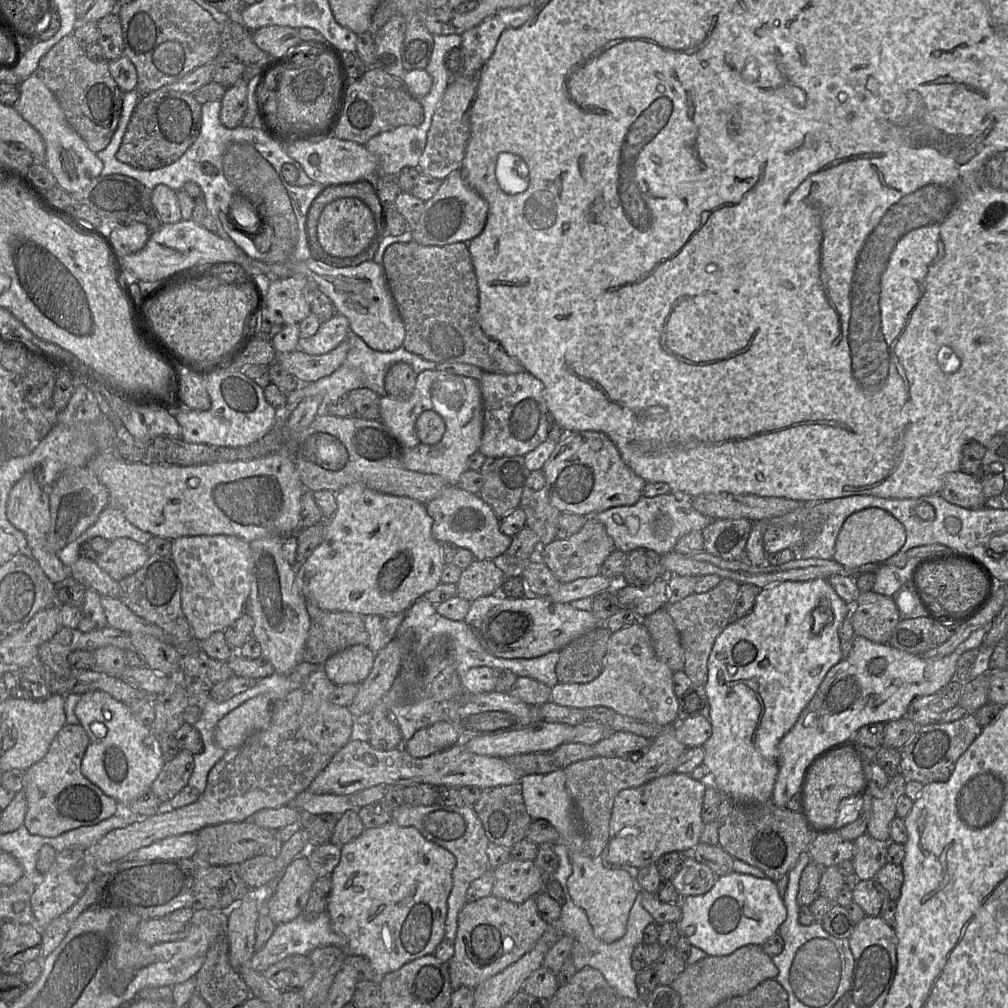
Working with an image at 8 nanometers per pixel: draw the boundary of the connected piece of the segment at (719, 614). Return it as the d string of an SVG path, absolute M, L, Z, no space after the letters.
M723 578L712 590L706 593L693 593L666 609L674 620L685 652L684 672L693 685L705 686L708 680L708 659L716 639L732 623L733 609L738 598L740 584L732 579Z

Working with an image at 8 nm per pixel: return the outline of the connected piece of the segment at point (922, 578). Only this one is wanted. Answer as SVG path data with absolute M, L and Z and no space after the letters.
M957 558L925 565L917 574L917 582L935 613L961 613L976 608L983 600L988 585L986 574L975 562Z

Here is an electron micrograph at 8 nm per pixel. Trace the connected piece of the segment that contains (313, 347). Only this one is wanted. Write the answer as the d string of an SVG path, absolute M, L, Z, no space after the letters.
M336 313L322 323L311 337L299 339L297 350L309 355L323 355L335 349L350 332L349 320Z

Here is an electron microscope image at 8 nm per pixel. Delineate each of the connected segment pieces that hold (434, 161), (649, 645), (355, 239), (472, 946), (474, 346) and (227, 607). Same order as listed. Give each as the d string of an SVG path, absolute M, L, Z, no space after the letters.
M478 74L468 80L453 80L438 103L432 117L427 142L419 159L418 169L421 174L444 180L454 170L460 169L470 139L470 113L476 96Z
M641 620L610 634L601 673L588 683L557 683L550 701L570 708L602 706L639 721L673 725L678 717L674 672L655 654L651 635Z
M341 198L329 203L319 217L317 237L323 250L337 258L357 256L377 234L376 222L368 206L357 198Z
M492 894L479 900L465 903L463 908L459 912L457 923L458 923L457 934L453 941L454 954L453 957L447 963L449 968L451 984L454 990L463 986L474 989L488 978L505 970L507 967L509 967L510 965L518 961L526 953L528 953L537 944L537 942L544 935L549 926L549 924L545 920L543 920L543 918L539 914L535 896L529 898L527 901L523 903L514 903L508 900L495 897Z
M410 241L394 243L386 249L382 267L387 285L405 327L402 346L410 353L436 363L466 363L477 366L484 372L500 374L525 372L523 366L511 357L498 341L487 336L479 325L479 291L468 250L469 242L426 246Z
M229 535L183 536L173 540L171 556L182 584L182 611L192 628L193 638L202 641L216 631L224 631L244 613L251 588L250 543L237 536Z

